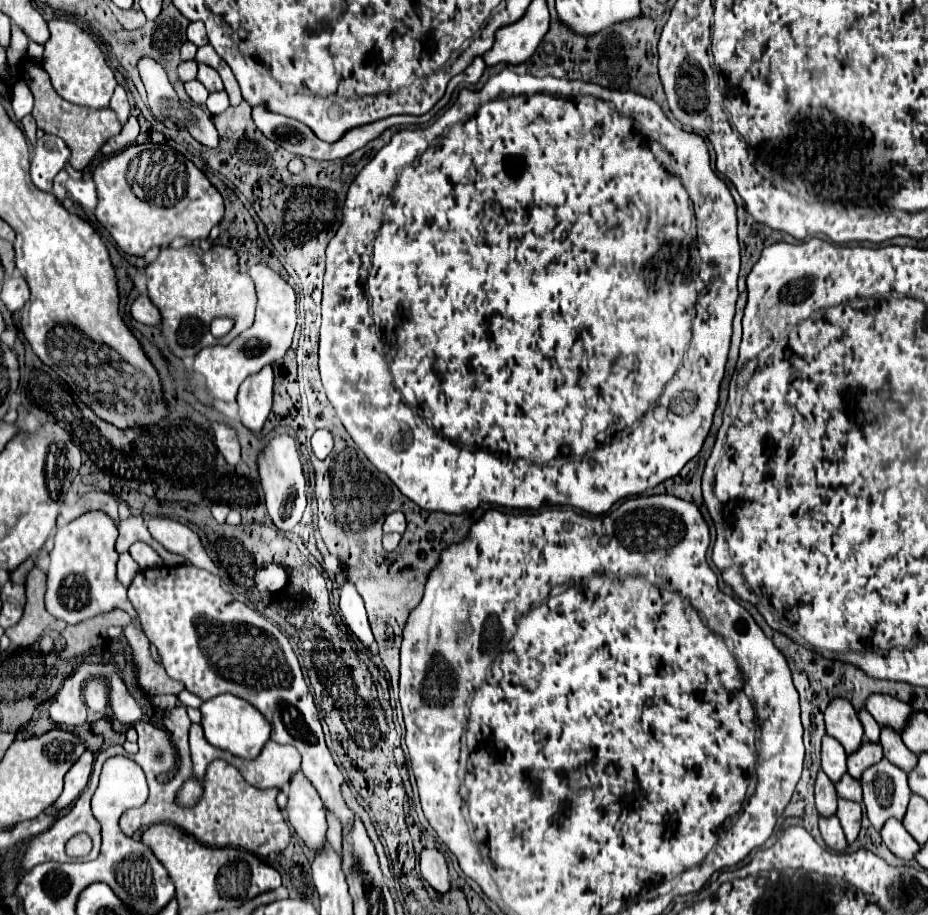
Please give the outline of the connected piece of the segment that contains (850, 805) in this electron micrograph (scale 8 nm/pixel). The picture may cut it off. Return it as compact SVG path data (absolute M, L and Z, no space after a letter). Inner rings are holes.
M839 800L839 808L835 816L841 820L847 842L853 844L861 830L861 804L851 802L851 800Z

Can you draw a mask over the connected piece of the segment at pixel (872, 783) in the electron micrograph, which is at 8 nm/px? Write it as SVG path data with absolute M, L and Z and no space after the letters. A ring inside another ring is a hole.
M881 760L873 768L865 770L861 786L869 822L877 832L881 832L889 818L903 820L911 790L907 784L907 774L901 772L901 768L889 764L889 760Z

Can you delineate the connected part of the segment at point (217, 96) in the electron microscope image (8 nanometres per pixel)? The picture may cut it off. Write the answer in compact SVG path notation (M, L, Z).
M213 92L213 94L209 94L205 106L207 106L207 110L209 110L211 114L221 114L221 112L229 106L227 92Z

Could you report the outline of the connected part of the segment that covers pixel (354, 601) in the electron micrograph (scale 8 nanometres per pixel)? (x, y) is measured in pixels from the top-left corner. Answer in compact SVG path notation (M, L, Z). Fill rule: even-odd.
M345 584L341 588L341 612L343 612L343 618L349 626L349 630L359 638L359 642L363 646L371 646L375 638L373 638L371 626L367 622L363 600L361 600L359 592L353 588L353 584Z

